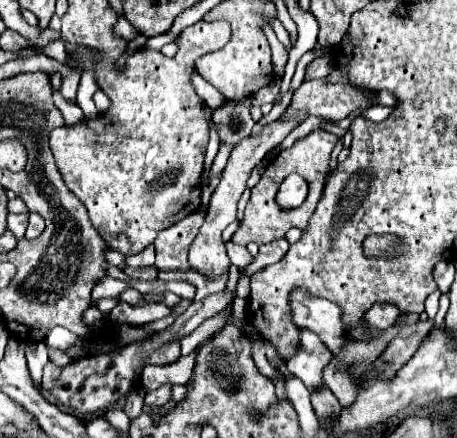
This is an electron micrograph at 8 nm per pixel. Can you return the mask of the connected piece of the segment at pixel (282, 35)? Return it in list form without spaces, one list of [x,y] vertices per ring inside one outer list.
[[[270,18],[271,26],[273,30],[275,31],[278,40],[281,43],[284,43],[285,47],[290,50],[292,48],[291,41],[289,38],[289,33],[287,30],[284,28],[282,23],[279,21],[278,18]]]

